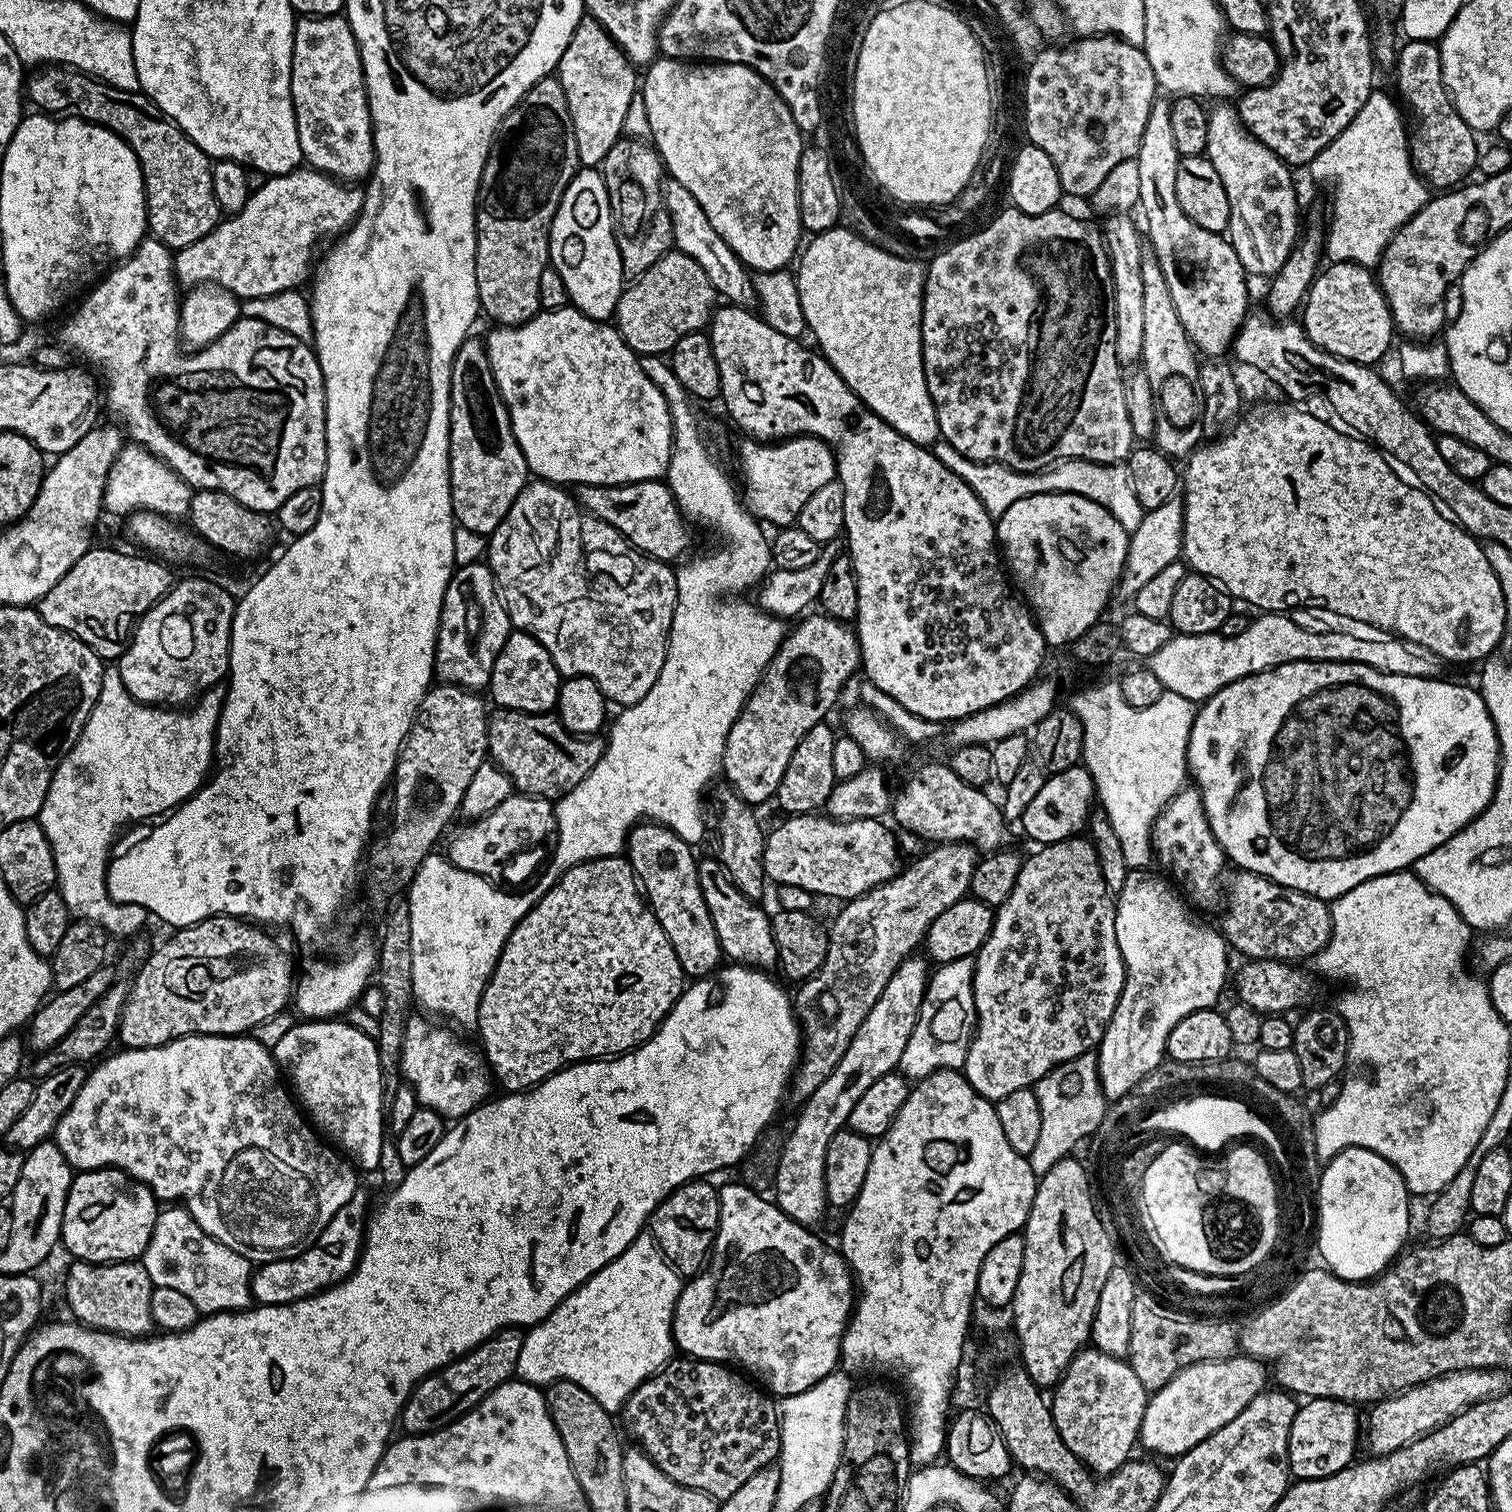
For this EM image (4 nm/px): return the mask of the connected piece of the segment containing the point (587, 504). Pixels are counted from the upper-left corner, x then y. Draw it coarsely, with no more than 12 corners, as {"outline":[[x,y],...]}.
{"outline":[[663,479],[581,484],[577,504],[673,562],[692,540]]}

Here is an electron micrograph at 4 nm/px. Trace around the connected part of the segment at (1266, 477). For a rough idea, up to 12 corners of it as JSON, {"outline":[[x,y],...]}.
{"outline":[[1260,404],[1182,468],[1182,556],[1480,662],[1481,541],[1375,444]]}

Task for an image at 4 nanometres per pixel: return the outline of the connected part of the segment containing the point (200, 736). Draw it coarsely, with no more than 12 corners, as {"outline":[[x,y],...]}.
{"outline":[[119,667],[38,817],[73,917],[135,937],[105,883],[127,820],[206,783],[224,692],[140,704]]}

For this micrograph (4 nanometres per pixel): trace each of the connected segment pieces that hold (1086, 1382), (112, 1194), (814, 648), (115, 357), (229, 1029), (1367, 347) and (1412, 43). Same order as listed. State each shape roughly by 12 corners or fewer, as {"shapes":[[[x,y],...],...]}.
{"shapes":[[[1085,1346],[1050,1396],[1093,1473],[1137,1447],[1150,1397],[1127,1359]],[[119,1168],[77,1171],[69,1257],[143,1257],[158,1201]],[[805,615],[734,726],[722,776],[775,797],[798,742],[861,667],[855,631]],[[145,238],[61,326],[193,489],[275,514],[323,481],[324,375],[241,318],[180,356]],[[181,927],[131,977],[118,1040],[238,1036],[294,996],[271,931]],[[1338,260],[1308,288],[1302,327],[1379,365],[1392,311],[1371,267]],[[1405,39],[1396,88],[1416,119],[1420,179],[1451,190],[1477,167],[1477,133],[1456,112],[1440,45]]]}

